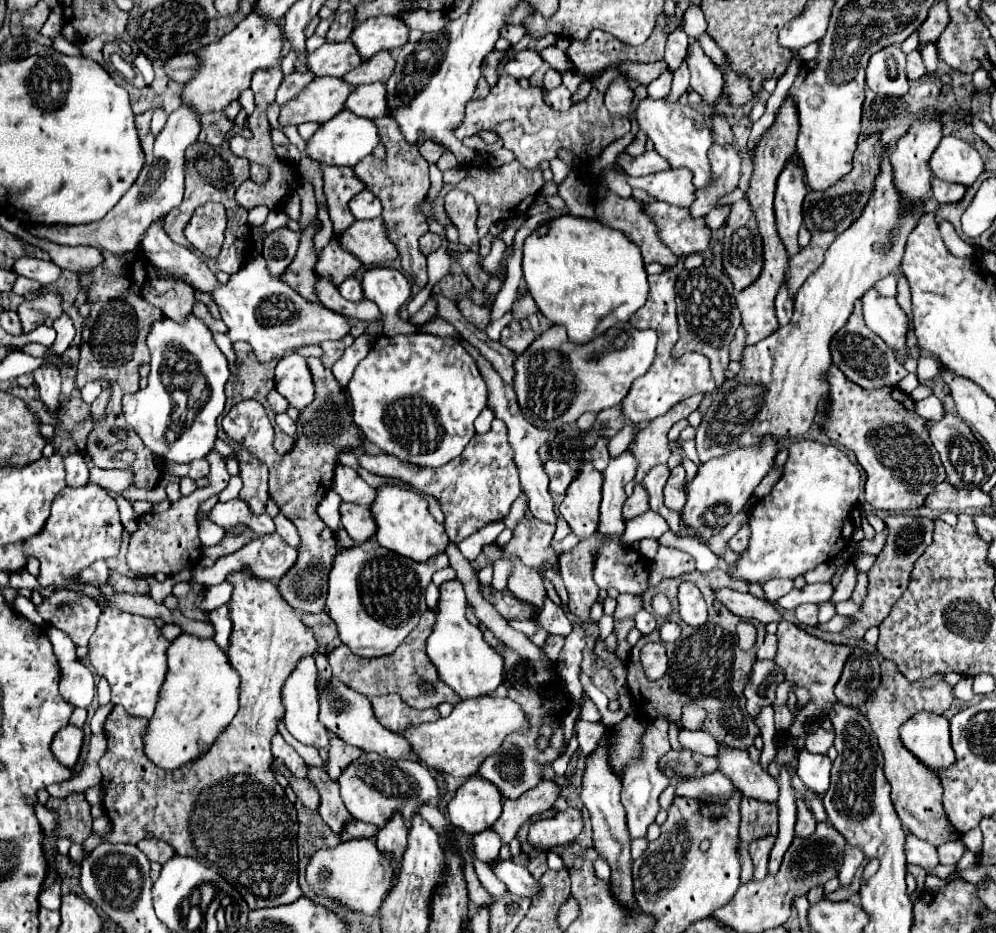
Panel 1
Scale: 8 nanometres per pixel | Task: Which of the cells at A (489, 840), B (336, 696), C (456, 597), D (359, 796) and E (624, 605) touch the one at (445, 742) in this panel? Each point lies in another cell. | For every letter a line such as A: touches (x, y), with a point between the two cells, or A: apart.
A: apart
B: touches (409, 746)
C: touches (474, 697)
D: touches (425, 766)
E: apart

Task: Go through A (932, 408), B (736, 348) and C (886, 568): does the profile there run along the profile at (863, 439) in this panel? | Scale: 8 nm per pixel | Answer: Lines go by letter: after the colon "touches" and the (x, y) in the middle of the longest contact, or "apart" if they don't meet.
A: touches (918, 413)
B: apart
C: touches (898, 513)

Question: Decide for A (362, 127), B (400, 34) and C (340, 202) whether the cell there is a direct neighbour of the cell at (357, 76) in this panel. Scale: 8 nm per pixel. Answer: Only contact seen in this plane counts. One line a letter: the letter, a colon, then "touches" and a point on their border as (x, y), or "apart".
A: apart
B: touches (377, 52)
C: apart

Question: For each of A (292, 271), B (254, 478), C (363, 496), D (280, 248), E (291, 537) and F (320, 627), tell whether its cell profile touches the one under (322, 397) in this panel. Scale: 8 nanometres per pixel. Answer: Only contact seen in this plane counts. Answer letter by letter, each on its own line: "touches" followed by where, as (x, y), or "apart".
A: apart
B: touches (268, 478)
C: touches (333, 475)
D: apart
E: touches (295, 527)
F: touches (311, 613)

